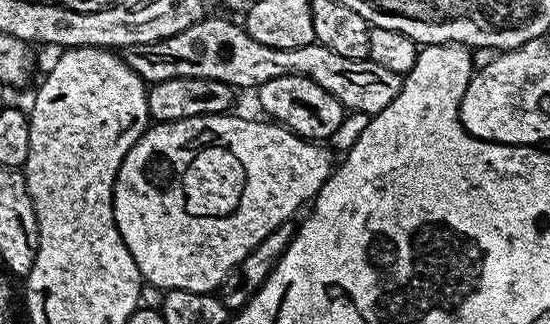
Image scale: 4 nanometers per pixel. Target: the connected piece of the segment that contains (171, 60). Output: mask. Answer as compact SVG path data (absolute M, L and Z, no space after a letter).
M211 16L182 30L182 34L174 34L174 38L166 38L153 44L135 44L123 49L124 61L128 63L130 70L137 72L149 85L166 82L170 78L214 78L218 82L226 82L231 88L237 90L243 90L243 88L258 90L263 84L270 82L270 78L308 76L314 82L318 82L322 90L330 90L330 94L334 94L334 98L342 102L344 109L352 111L353 108L356 112L365 112L365 117L368 118L386 110L386 106L390 106L390 102L398 98L404 85L404 76L401 73L386 70L386 66L378 66L378 62L373 60L342 58L342 54L334 54L334 50L315 42L297 48L262 46L260 42L254 42L254 38L250 38L248 31L237 21L235 24L234 21L223 20L220 16Z

